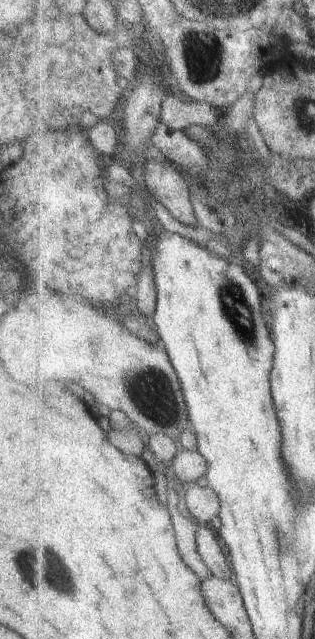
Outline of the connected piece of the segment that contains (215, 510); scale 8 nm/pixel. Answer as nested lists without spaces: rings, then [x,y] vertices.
[[[192,483],[186,486],[185,497],[190,514],[200,524],[209,524],[213,518],[221,516],[221,496],[213,487]]]

